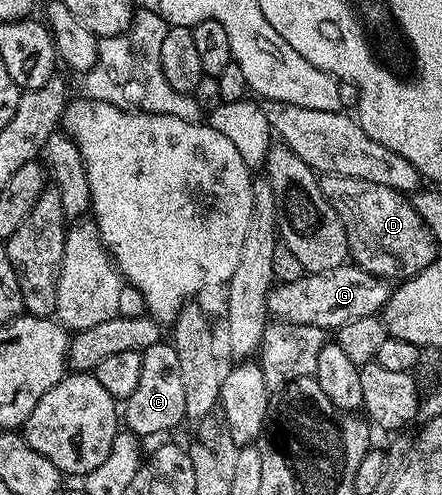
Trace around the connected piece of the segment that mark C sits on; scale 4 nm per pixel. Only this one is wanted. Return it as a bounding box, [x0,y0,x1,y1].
[122,340,185,436]

